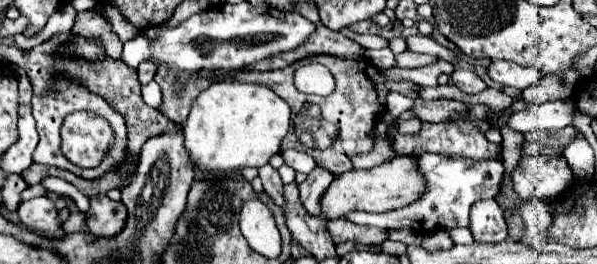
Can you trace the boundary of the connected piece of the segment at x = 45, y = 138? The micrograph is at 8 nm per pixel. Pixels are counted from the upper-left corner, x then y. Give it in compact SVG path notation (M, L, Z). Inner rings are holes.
M55 74L51 78L51 90L43 96L33 96L31 100L31 106L33 106L33 116L35 116L35 122L37 122L37 132L39 132L39 144L33 152L33 162L37 164L47 164L47 166L55 166L55 168L63 168L67 172L73 172L75 176L79 178L85 178L85 180L95 180L95 178L101 178L103 174L107 174L109 170L117 168L123 160L125 160L125 154L127 154L127 126L125 126L125 120L123 116L117 114L117 110L113 110L109 106L107 100L103 100L101 96L93 94L91 90L87 90L85 86L81 86L77 80L69 80L65 78L63 74ZM77 110L91 110L91 112L99 112L105 120L109 120L109 124L115 128L115 144L111 148L111 156L107 156L107 160L103 160L103 164L99 168L93 168L93 170L81 170L81 168L75 168L61 152L59 144L61 144L61 136L59 136L59 128L63 124L63 118L69 114L69 112L77 112Z

